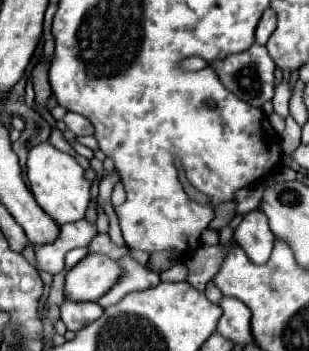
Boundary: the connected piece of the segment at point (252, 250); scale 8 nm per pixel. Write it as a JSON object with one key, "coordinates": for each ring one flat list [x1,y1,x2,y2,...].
{"coordinates":[[255,209,243,215,239,227,233,229,233,241,247,253,253,263,263,265,271,255,275,235,267,225,267,217,263,217,263,213]]}

